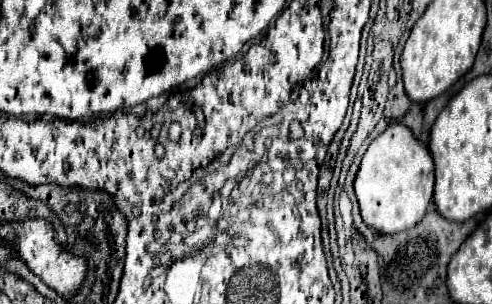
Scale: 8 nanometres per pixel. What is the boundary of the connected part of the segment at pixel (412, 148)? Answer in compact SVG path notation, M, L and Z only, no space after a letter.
M389 125L375 137L363 155L355 177L355 195L361 219L377 233L399 233L415 227L433 201L433 159L425 145L421 145L409 127Z

